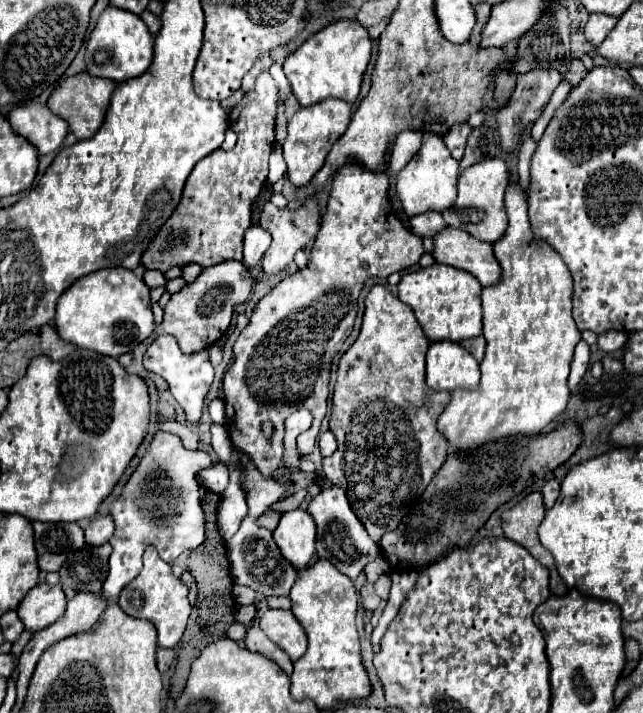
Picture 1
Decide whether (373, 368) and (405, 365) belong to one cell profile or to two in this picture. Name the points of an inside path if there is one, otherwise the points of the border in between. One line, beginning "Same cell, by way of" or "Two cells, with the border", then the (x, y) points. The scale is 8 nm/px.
Same cell, by way of (384, 378)

